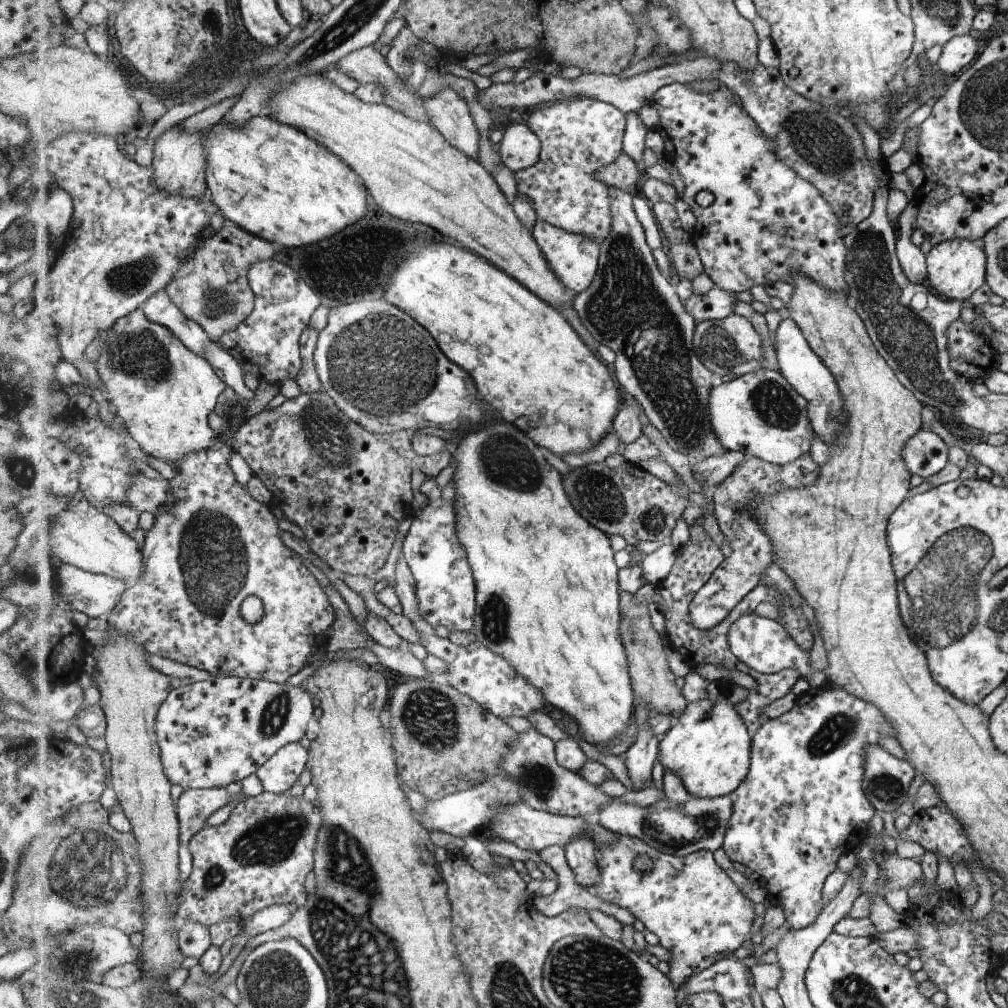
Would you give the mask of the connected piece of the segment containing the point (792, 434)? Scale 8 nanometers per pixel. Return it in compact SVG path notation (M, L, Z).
M758 368L728 383L713 387L710 419L714 431L728 450L758 457L775 464L789 464L806 455L813 440L814 426L808 413L808 400L780 370Z

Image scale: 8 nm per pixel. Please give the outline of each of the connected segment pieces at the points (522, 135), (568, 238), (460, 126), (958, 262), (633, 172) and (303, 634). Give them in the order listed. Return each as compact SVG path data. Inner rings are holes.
M514 123L506 128L498 154L513 173L537 164L542 151L540 137L528 124Z
M541 219L537 221L532 233L537 244L540 244L551 268L571 292L578 294L592 286L600 267L601 245L597 241L567 232L557 225L552 225Z
M445 87L428 99L423 98L433 126L474 159L479 158L479 130L467 102L453 88Z
M952 238L933 245L925 258L925 285L945 299L967 300L984 282L987 257L978 241Z
M625 152L612 165L599 172L597 178L604 184L630 192L633 196L641 195L641 172L637 170L637 163Z
M223 432L208 449L203 449L192 454L185 455L178 464L173 464L178 474L169 480L170 490L168 500L158 508L153 526L146 531L143 546L144 574L136 583L131 583L128 590L122 595L121 601L115 610L104 620L106 626L117 627L137 639L151 654L156 654L171 660L181 662L195 668L206 670L215 677L239 677L242 679L266 680L274 683L287 684L291 676L295 676L311 658L315 648L327 650L327 632L332 624L336 622L336 609L327 594L325 588L321 587L319 580L311 574L309 568L301 563L300 559L294 557L296 554L283 542L283 531L279 528L278 512L270 505L255 501L247 489L243 488L233 472L232 464L229 464L231 453L235 451L231 436ZM257 595L264 600L266 608L265 618L260 623L251 624L241 614L242 602L248 597Z

